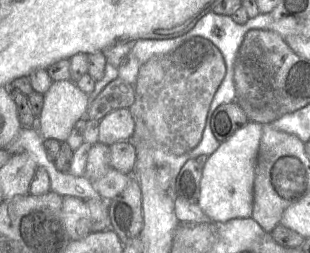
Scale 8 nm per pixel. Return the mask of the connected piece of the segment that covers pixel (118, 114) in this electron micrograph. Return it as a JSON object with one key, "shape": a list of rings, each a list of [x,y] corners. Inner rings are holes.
{"shape":[[[130,108],[111,111],[99,121],[98,142],[112,145],[119,141],[129,141],[134,132],[134,118]]]}

